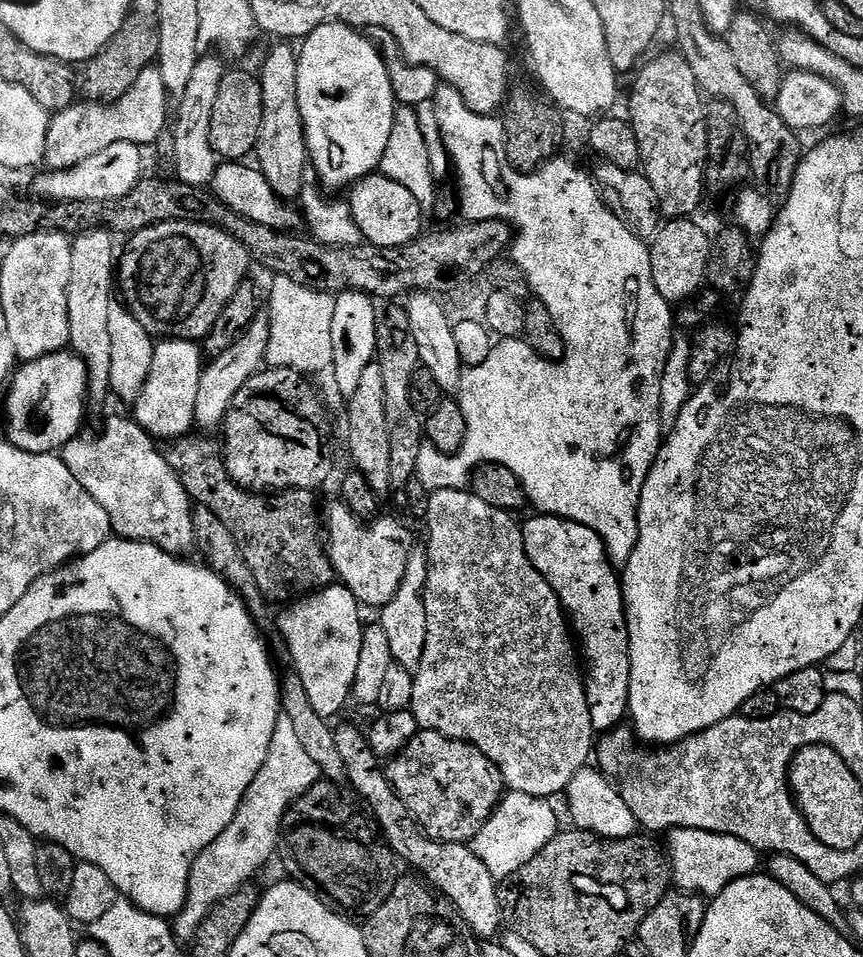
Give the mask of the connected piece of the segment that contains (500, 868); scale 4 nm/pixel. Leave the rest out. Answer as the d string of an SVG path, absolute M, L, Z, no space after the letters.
M509 791L484 823L482 830L478 830L478 834L471 840L472 852L482 860L497 882L503 882L522 870L522 866L526 866L526 862L537 856L542 846L549 844L556 836L556 812L548 804L551 803L545 797Z

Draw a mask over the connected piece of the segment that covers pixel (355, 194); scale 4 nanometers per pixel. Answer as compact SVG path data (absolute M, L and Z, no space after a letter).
M383 174L365 176L351 185L352 197L346 200L346 205L352 212L352 218L361 231L363 239L373 244L375 248L397 248L403 244L411 244L421 235L420 212L422 206L406 190L406 186L398 186Z

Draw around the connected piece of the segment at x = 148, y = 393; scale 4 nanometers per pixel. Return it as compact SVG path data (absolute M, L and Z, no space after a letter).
M164 338L155 345L149 376L145 378L145 384L134 403L134 409L136 409L134 419L157 441L178 440L180 428L186 429L186 426L195 425L194 402L198 394L200 373L205 364L201 345L195 340Z

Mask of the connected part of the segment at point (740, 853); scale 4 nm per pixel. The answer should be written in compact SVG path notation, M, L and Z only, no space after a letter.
M674 828L667 833L666 840L666 852L672 865L672 878L675 887L681 893L711 898L726 890L730 882L743 876L751 876L757 871L757 851L736 837L697 828Z

